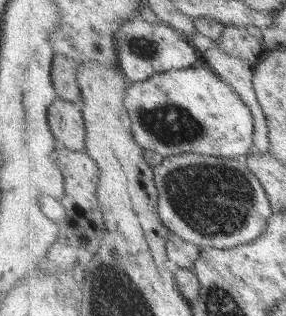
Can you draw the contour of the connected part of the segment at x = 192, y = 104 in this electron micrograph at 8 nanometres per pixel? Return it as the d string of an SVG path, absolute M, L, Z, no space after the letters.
M206 63L189 69L157 73L146 81L135 82L128 89L124 103L132 120L135 141L145 150L154 151L163 158L199 153L225 159L241 159L253 151L255 119L249 105Z

